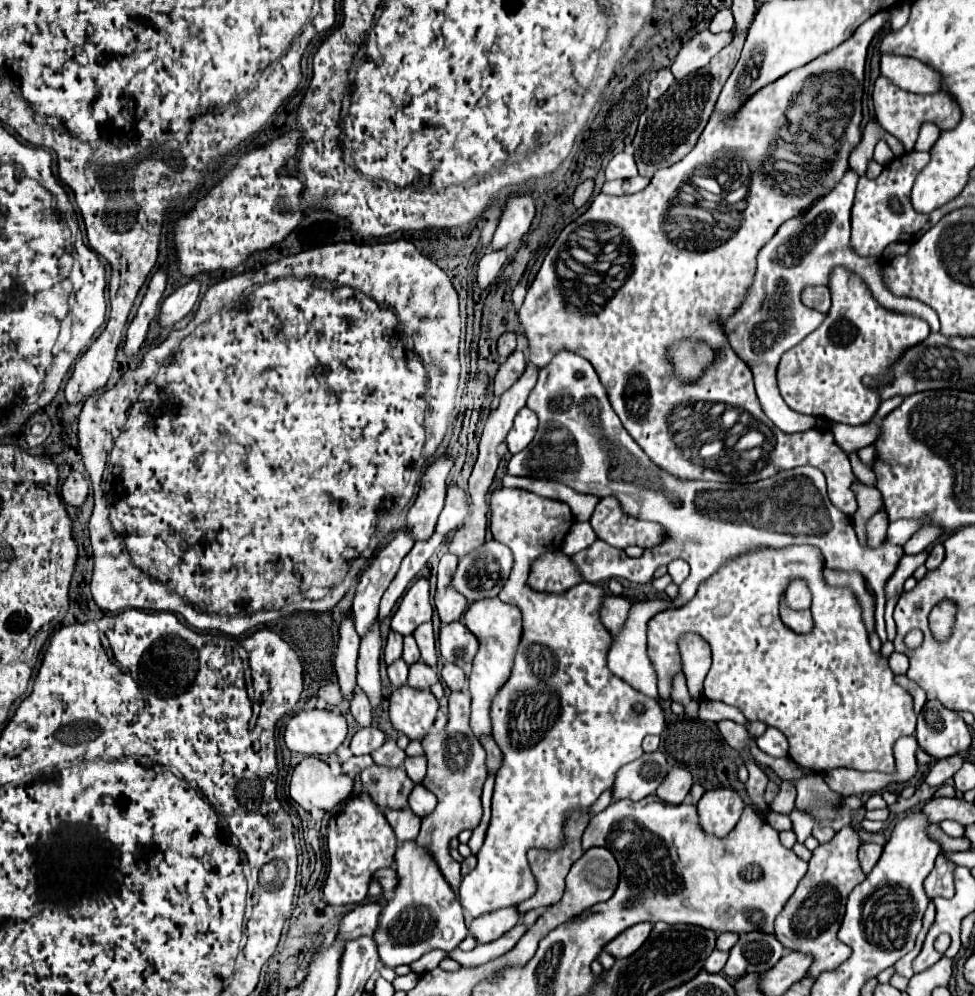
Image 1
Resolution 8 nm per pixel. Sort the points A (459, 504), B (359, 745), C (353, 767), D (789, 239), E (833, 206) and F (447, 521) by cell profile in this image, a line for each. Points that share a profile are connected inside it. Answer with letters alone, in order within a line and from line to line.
A F
B
C
D E

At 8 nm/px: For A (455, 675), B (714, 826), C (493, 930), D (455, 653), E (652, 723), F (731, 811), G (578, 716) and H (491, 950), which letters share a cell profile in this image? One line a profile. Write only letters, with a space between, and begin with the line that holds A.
A
B F
C
D
E G
H

